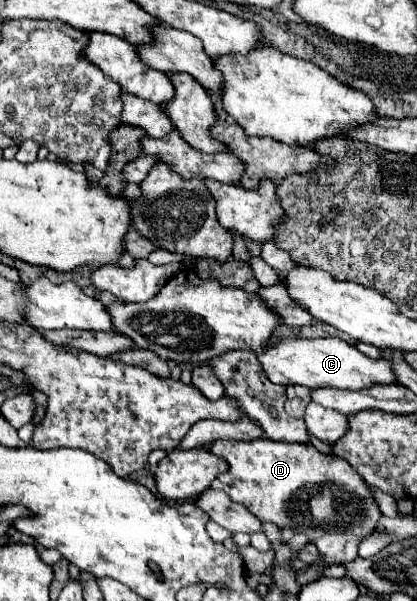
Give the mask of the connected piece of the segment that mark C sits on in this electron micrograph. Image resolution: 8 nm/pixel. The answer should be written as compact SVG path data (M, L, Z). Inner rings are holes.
M339 337L283 339L275 347L265 347L257 355L257 359L261 361L267 377L283 385L295 383L295 385L305 385L309 389L317 389L321 385L335 389L367 389L371 385L399 385L389 357L371 359L363 355L357 347L349 345Z

